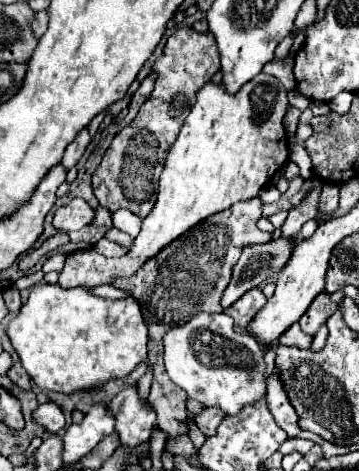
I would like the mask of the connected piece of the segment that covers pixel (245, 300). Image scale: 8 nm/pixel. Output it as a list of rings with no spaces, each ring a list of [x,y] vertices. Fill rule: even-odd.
[[[254,288],[246,292],[238,302],[234,302],[234,306],[226,308],[224,312],[234,318],[238,332],[246,332],[248,324],[254,320],[254,314],[258,314],[264,306],[266,306],[266,296],[262,294],[260,288]]]

